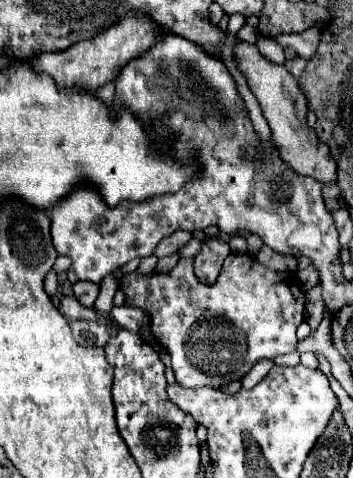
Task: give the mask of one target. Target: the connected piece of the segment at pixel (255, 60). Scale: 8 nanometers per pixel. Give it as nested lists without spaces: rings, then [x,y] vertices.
[[[236,42],[234,56],[236,56],[240,70],[244,72],[246,80],[248,80],[250,90],[254,92],[254,96],[262,108],[264,118],[268,120],[268,124],[272,128],[272,142],[276,144],[282,162],[300,176],[310,176],[310,178],[318,180],[320,184],[334,184],[336,182],[336,162],[330,156],[328,146],[316,138],[314,130],[306,122],[306,110],[308,110],[306,96],[300,90],[294,76],[284,66],[268,62],[258,52],[256,46]]]

